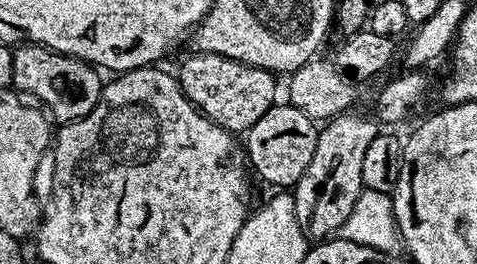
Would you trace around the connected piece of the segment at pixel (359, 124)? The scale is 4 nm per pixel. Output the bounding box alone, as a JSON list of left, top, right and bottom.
[293,113,381,240]

